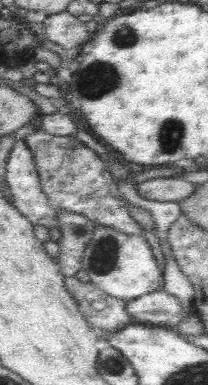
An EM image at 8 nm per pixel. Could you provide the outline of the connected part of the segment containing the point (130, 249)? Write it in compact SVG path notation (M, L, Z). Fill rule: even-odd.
M98 224L90 244L84 251L81 270L89 276L89 282L96 288L120 300L130 301L150 292L164 290L164 275L158 268L146 239L122 234Z

